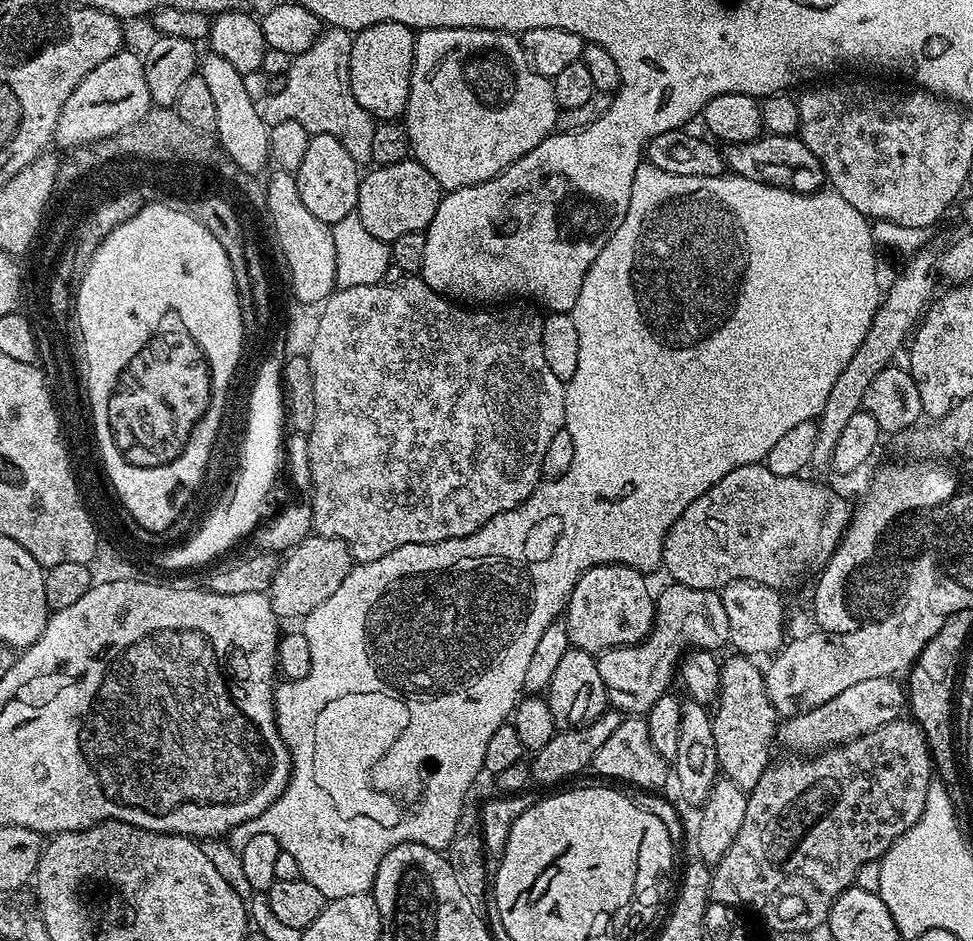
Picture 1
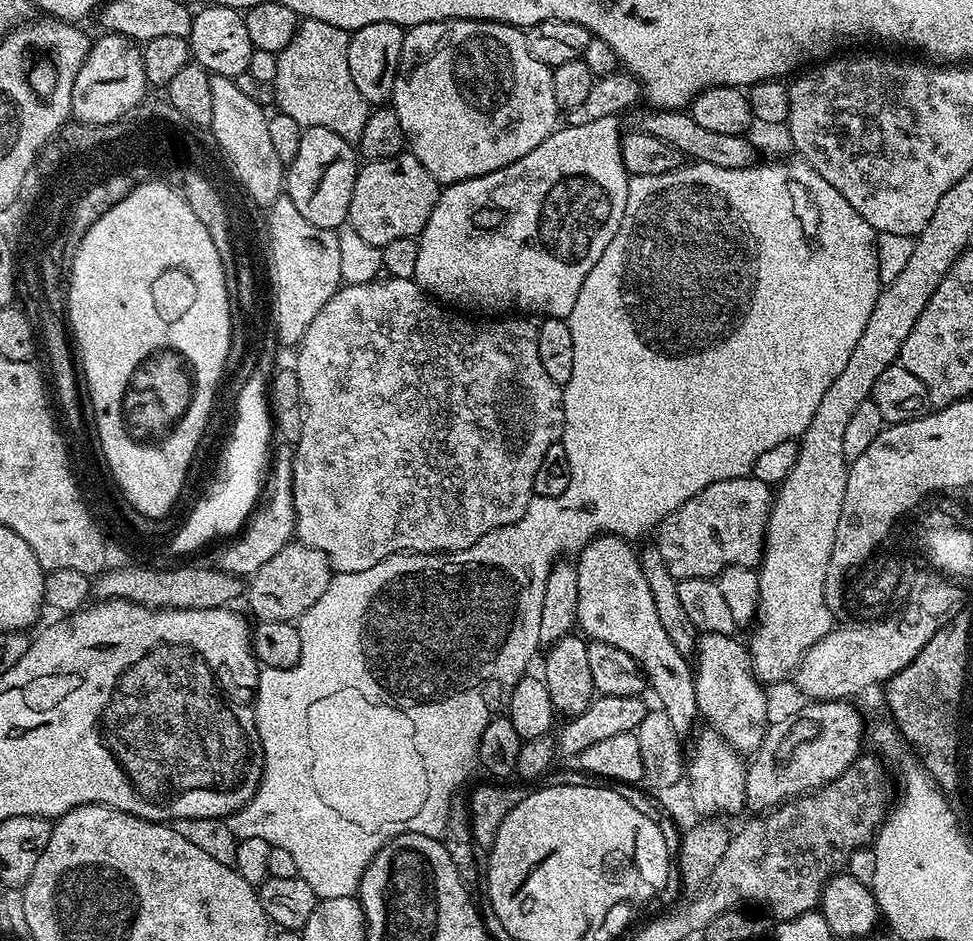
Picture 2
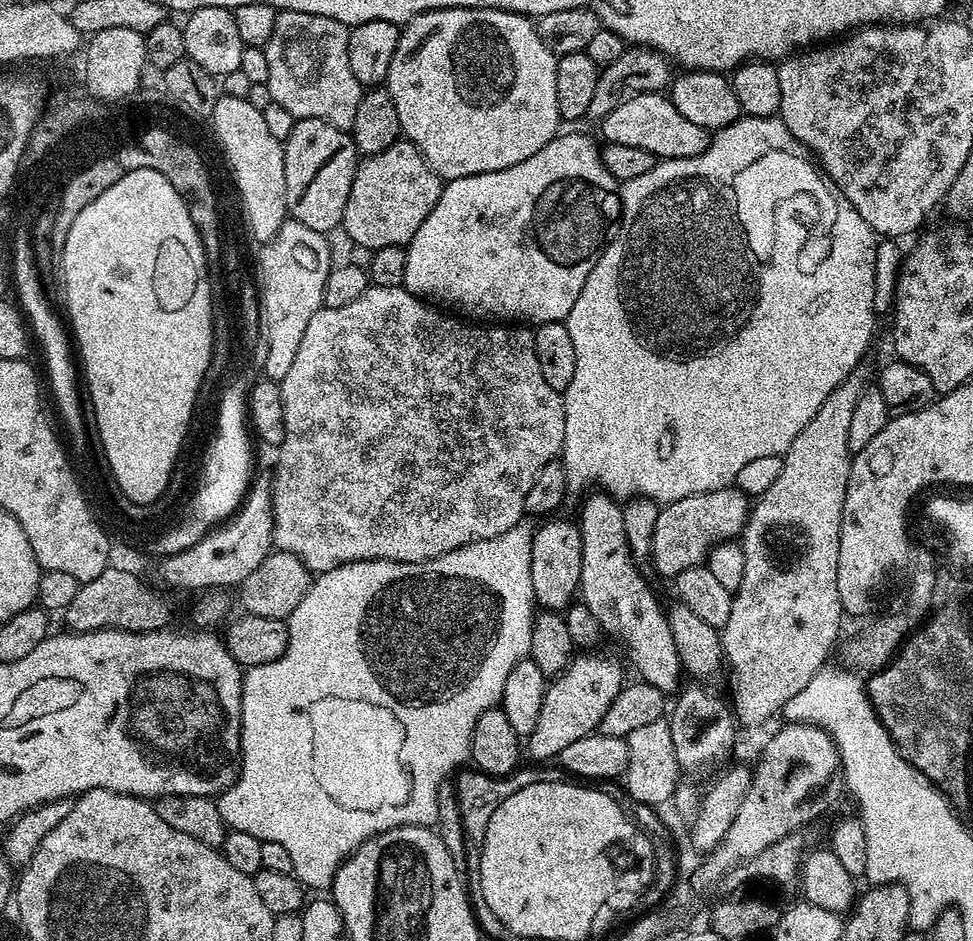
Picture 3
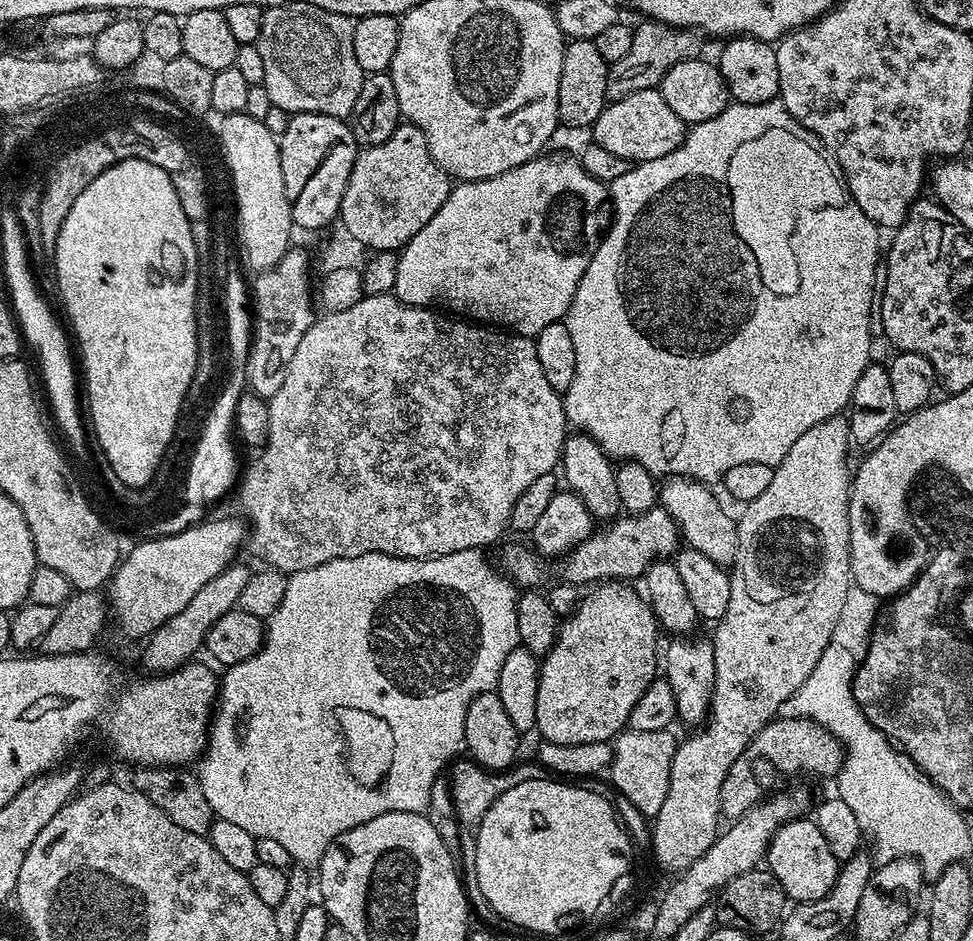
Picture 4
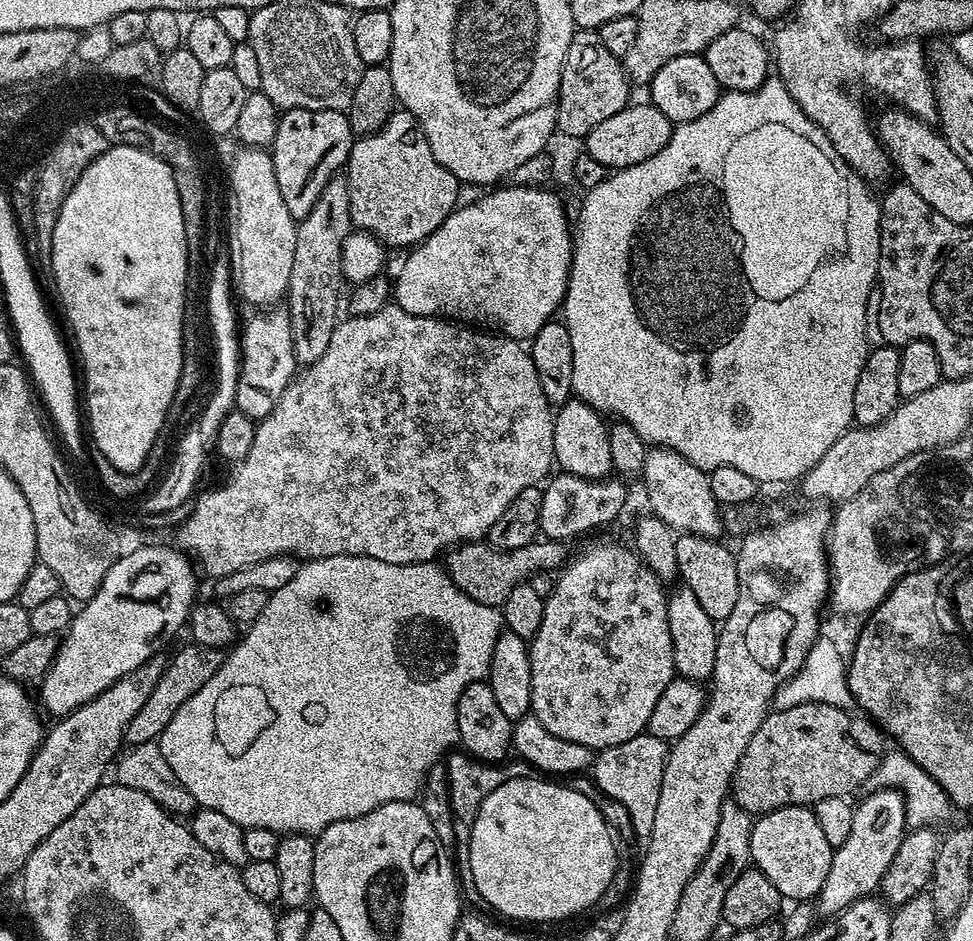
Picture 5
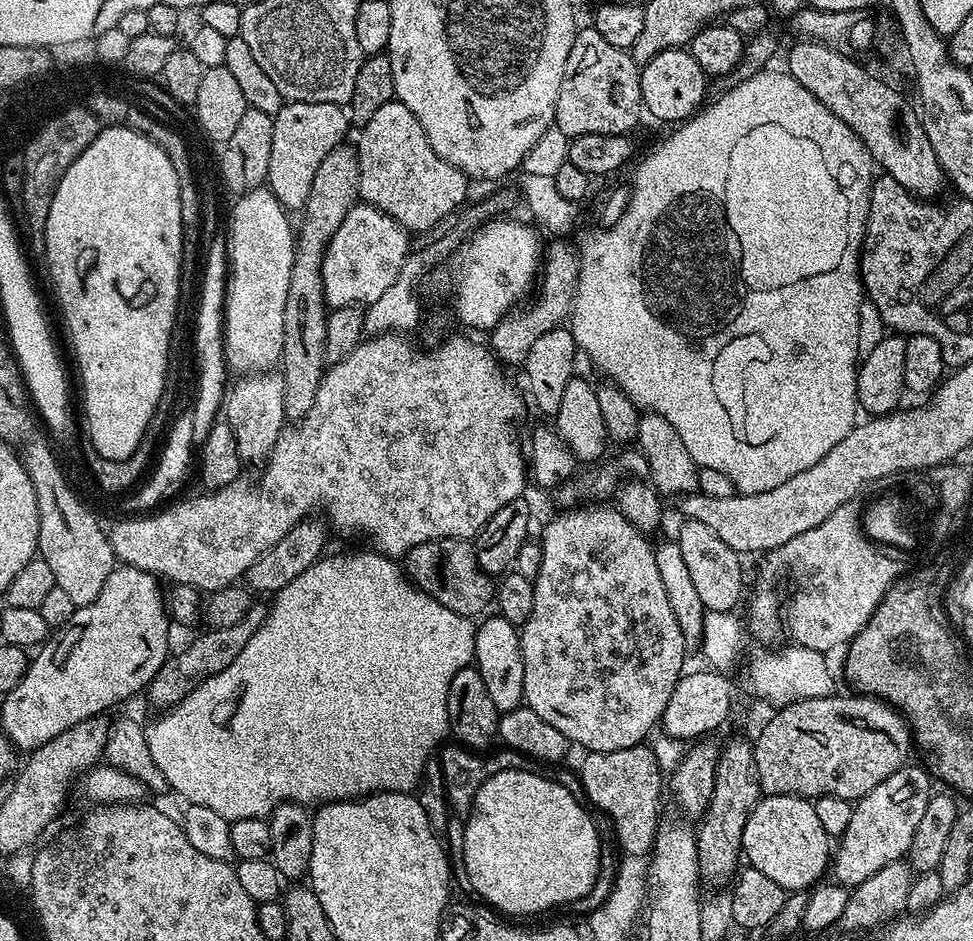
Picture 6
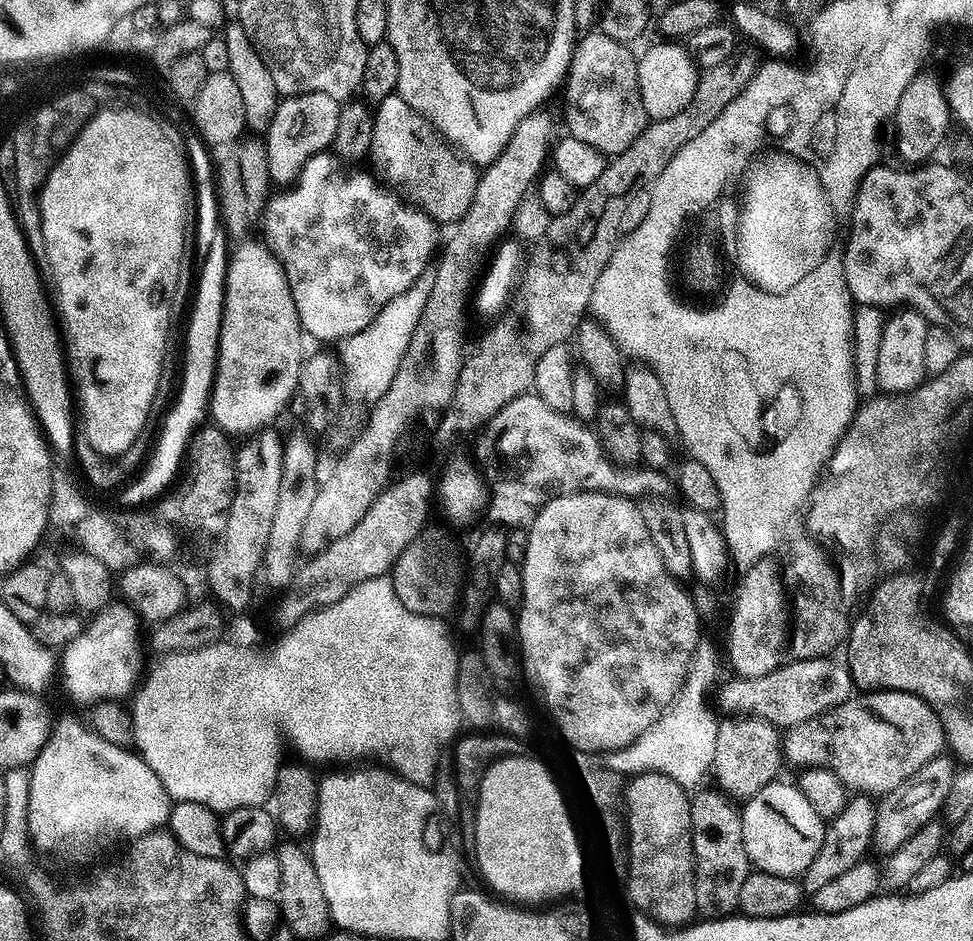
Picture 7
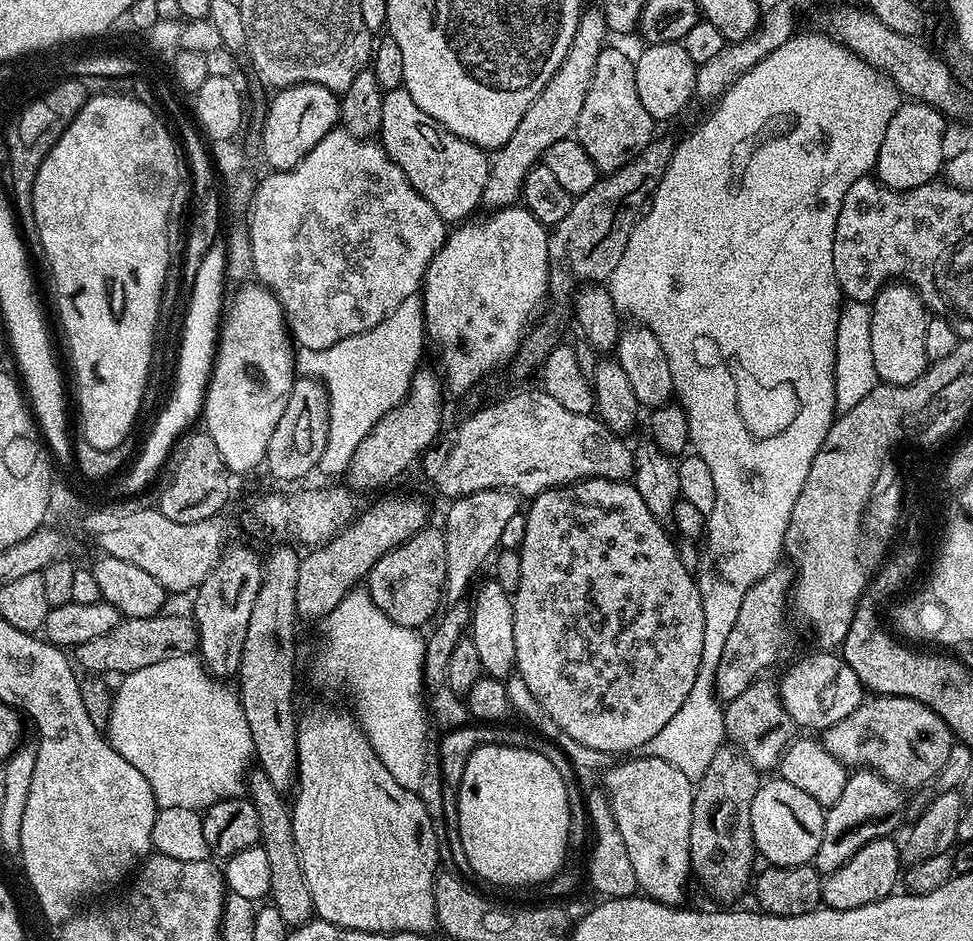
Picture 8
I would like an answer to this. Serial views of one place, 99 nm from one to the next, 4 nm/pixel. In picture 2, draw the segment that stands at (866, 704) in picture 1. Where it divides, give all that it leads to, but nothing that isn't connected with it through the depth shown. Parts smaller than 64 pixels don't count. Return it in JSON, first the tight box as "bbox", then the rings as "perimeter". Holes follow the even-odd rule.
{"bbox":[746,700,866,814],"perimeter":[[[817,700],[808,702],[805,708],[784,716],[780,721],[769,723],[768,732],[762,738],[762,746],[751,753],[746,767],[746,798],[747,807],[756,814],[763,814],[771,809],[780,807],[785,800],[795,800],[816,789],[826,786],[831,780],[838,779],[846,769],[852,767],[861,755],[860,743],[866,740],[864,720],[855,708],[855,703],[848,700]]]}

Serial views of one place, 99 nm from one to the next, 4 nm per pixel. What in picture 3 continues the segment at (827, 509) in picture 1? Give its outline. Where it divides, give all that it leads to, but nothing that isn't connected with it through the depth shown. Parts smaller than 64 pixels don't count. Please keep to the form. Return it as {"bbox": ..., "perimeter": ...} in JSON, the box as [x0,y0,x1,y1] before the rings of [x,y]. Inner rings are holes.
{"bbox":[651,486,749,578],"perimeter":[[[735,486],[699,492],[690,498],[663,505],[652,535],[651,567],[656,567],[668,578],[682,574],[682,570],[701,567],[713,546],[735,541],[743,533],[749,511],[749,497]]]}

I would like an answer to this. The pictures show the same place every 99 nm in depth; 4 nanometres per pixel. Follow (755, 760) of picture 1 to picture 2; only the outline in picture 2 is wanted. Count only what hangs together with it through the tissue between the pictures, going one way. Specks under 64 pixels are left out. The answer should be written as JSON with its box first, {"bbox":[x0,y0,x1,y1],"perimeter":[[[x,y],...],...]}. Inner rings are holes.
{"bbox":[694,632,770,754],"perimeter":[[[705,632],[696,641],[696,655],[694,657],[694,671],[696,674],[696,697],[700,716],[715,729],[734,751],[741,754],[751,754],[762,746],[762,738],[768,732],[770,717],[768,717],[768,696],[765,685],[761,684],[752,671],[752,656],[743,643],[736,641],[735,635],[714,634]]]}

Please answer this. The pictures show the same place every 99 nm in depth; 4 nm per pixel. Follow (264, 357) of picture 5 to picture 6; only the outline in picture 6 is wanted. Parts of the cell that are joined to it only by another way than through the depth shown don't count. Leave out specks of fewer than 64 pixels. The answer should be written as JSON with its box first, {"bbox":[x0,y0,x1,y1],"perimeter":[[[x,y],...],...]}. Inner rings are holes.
{"bbox":[222,370,286,465],"perimeter":[[[269,370],[259,374],[244,374],[239,377],[236,385],[227,389],[222,405],[222,419],[234,430],[234,438],[238,442],[238,454],[245,465],[263,465],[268,455],[274,450],[274,446],[280,437],[280,431],[286,427],[284,415],[284,378],[283,375]]]}

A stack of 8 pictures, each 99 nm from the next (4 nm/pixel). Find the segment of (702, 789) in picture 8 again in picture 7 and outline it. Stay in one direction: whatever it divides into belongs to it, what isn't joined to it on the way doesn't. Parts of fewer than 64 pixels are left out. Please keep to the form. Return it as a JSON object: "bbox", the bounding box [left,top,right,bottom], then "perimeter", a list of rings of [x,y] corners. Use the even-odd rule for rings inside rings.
{"bbox":[691,788,752,919],"perimeter":[[[707,788],[691,797],[692,855],[695,858],[696,909],[705,919],[733,915],[740,904],[742,883],[752,870],[742,842],[739,809],[719,791]]]}

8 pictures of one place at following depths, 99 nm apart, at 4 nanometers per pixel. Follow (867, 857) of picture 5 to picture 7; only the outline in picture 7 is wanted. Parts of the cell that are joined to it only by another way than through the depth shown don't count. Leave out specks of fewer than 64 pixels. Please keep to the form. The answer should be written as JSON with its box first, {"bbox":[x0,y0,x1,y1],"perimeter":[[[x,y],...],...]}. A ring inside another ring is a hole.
{"bbox":[871,754,953,854],"perimeter":[[[941,754],[935,760],[926,762],[922,770],[910,774],[910,778],[906,778],[902,786],[879,797],[871,843],[874,848],[876,846],[880,854],[898,850],[898,846],[902,846],[902,842],[906,842],[910,834],[922,830],[922,826],[931,824],[937,819],[938,813],[943,809],[946,794],[950,794],[953,771],[953,761],[947,755]]]}

